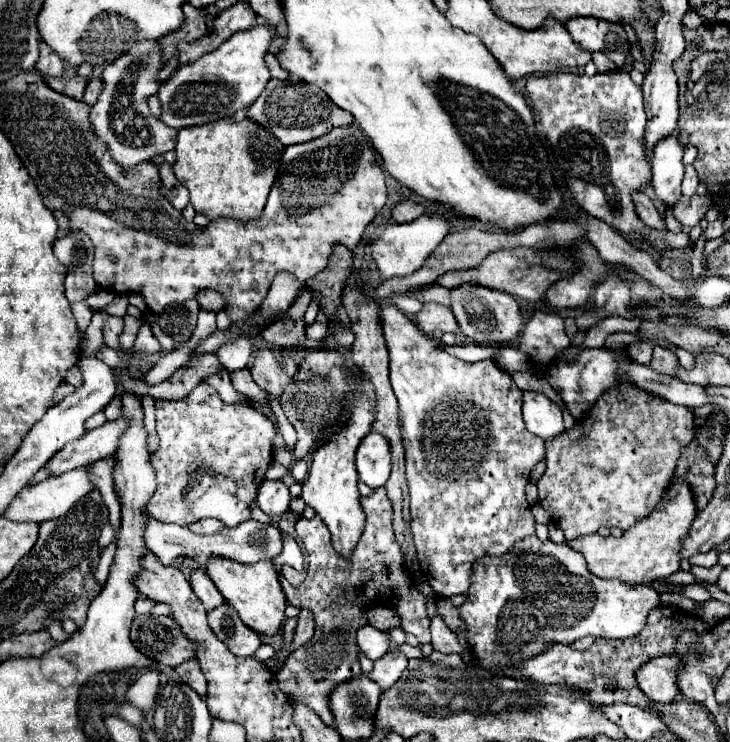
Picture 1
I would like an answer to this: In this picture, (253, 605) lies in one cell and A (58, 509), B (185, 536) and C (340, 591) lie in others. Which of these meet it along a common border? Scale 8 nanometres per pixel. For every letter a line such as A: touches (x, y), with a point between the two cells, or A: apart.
A: apart
B: touches (236, 561)
C: touches (285, 594)

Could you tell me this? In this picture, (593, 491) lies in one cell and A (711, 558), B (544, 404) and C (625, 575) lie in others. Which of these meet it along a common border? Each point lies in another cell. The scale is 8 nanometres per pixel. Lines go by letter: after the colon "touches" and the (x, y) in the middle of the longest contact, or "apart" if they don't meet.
A: apart
B: touches (555, 435)
C: touches (651, 510)

